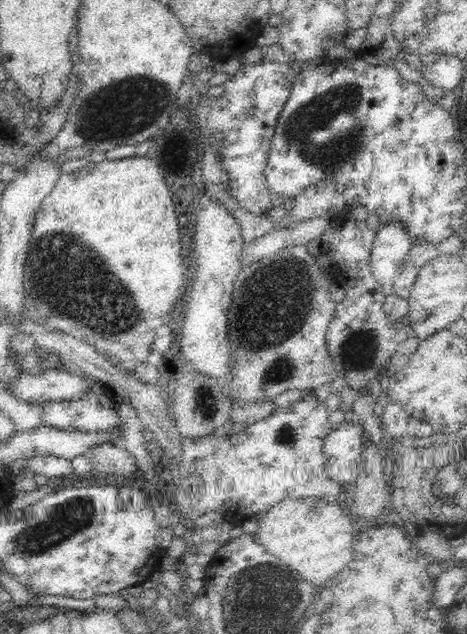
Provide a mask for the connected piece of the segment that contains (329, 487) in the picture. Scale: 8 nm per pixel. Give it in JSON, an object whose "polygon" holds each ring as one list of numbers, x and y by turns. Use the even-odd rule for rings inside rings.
{"polygon":[[305,391,286,398,284,405,280,404,275,414,253,422,238,433,226,436,212,434,198,438,186,437,180,462,174,462,170,468,174,484,178,486,178,508,184,516,190,518,188,524,206,514,208,510,214,510,220,514,228,514,228,520,237,525,250,515,258,517,286,498,318,498,330,503,347,501,348,489,329,478,327,462,323,456,324,437,334,427,332,421,328,421,328,410,331,406,334,404,320,397,319,393]]}

